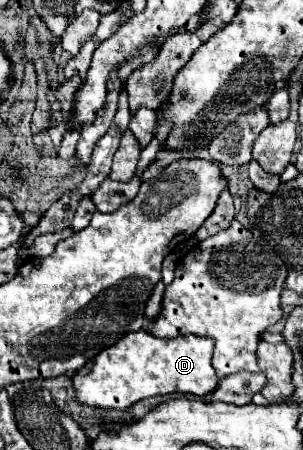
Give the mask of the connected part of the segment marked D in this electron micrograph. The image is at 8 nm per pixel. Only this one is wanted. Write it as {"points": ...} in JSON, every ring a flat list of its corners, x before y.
{"points":[[140,329,88,361,74,375,74,389,80,403,102,409,128,409,140,399,170,393,192,393,204,397,218,387,218,375,210,365,212,349,214,339,210,337,184,335,160,339]]}

